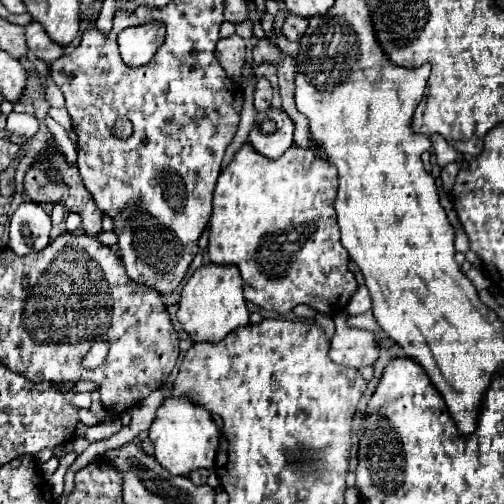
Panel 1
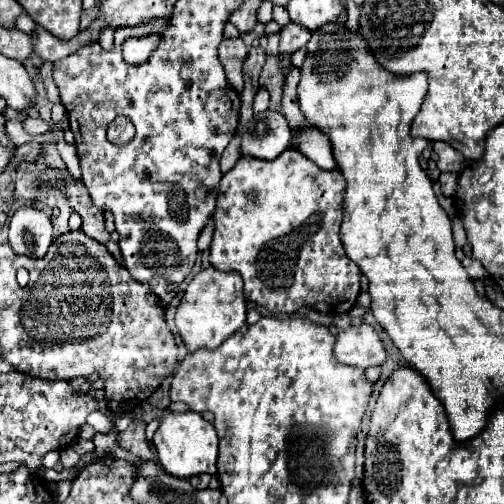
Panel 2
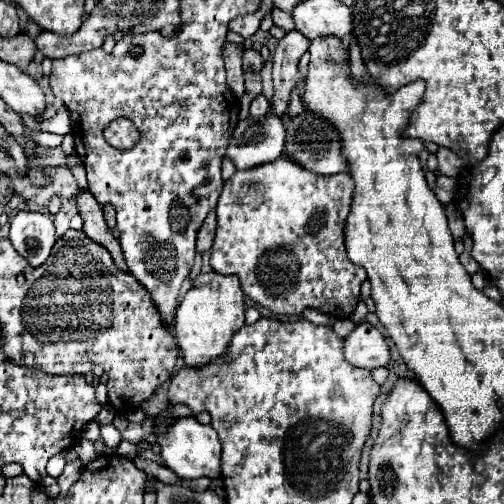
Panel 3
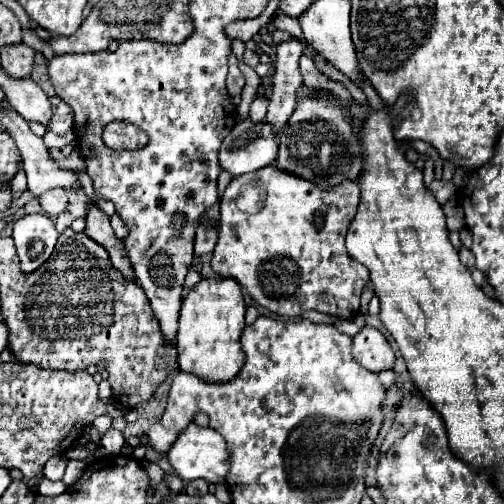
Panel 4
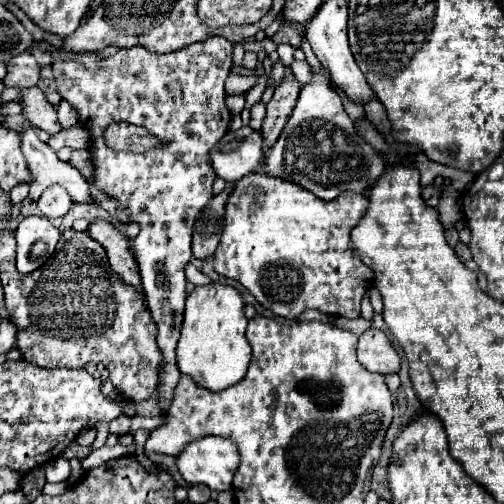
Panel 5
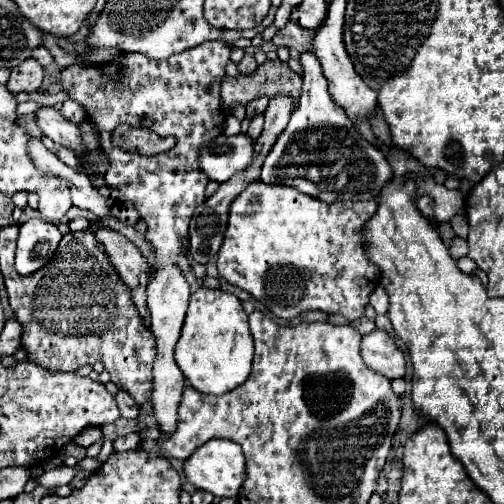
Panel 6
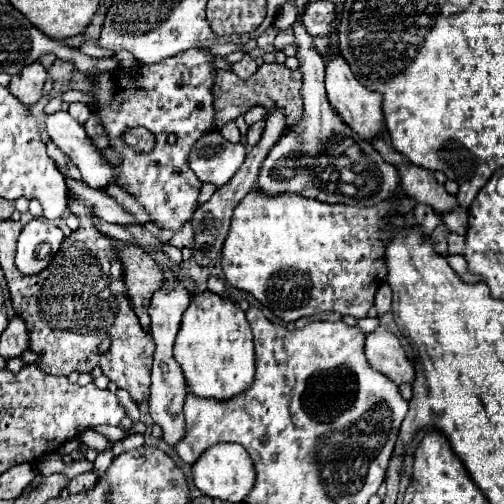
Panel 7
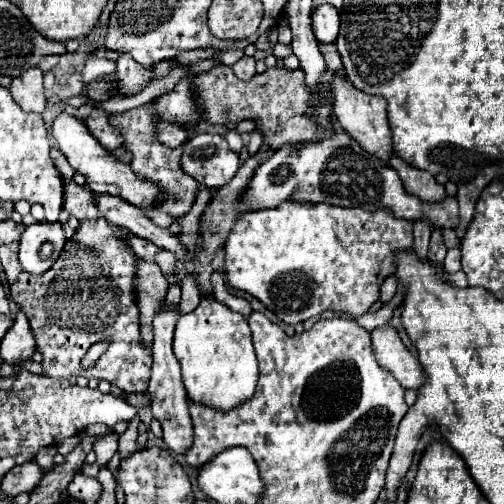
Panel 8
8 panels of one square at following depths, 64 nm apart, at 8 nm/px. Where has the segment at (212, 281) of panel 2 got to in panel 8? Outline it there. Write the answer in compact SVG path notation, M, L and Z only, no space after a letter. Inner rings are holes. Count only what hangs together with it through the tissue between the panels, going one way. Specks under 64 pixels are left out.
M204 296L196 310L182 314L174 332L174 354L182 366L182 380L190 400L228 410L252 396L258 382L258 362L246 318L212 296Z

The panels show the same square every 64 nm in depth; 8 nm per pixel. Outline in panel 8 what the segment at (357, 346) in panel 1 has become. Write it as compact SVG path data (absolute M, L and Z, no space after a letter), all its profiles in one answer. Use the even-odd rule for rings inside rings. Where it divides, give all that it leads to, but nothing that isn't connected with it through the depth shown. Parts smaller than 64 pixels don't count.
M386 324L372 332L372 352L376 354L378 366L390 372L404 388L416 390L424 382L418 358L408 352L392 326Z

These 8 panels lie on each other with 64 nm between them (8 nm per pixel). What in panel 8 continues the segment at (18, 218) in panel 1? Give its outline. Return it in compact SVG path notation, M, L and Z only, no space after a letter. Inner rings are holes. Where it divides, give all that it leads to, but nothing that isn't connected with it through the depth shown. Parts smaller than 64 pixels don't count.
M34 222L22 232L18 260L26 272L42 274L54 264L64 242L66 236L58 222Z

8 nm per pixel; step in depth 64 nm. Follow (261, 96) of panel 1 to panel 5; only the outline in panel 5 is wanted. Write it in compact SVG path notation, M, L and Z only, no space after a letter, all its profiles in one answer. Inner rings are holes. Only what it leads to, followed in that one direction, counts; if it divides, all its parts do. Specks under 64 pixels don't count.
M260 100L260 102L256 102L254 106L252 106L252 110L250 110L250 126L252 128L262 128L262 122L264 122L264 114L266 114L266 104Z

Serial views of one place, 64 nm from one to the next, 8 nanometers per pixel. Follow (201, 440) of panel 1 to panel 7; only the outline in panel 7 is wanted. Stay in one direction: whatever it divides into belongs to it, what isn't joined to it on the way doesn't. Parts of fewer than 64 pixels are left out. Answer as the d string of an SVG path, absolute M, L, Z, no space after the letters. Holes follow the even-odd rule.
M228 442L214 444L206 452L202 452L202 456L190 466L190 472L196 488L202 494L228 502L242 502L254 482L254 468L248 452L240 444L228 444Z

